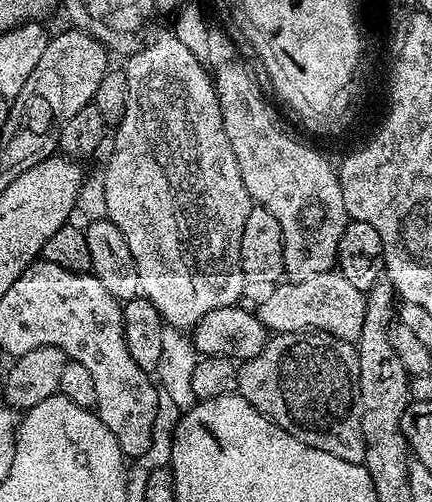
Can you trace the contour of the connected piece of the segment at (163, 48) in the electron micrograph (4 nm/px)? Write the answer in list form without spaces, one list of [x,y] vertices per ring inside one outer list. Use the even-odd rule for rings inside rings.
[[[166,33],[166,35],[157,35],[149,44],[138,46],[136,50],[132,52],[124,60],[123,70],[127,77],[127,109],[123,113],[120,123],[116,124],[114,133],[111,135],[111,143],[113,139],[113,152],[109,155],[109,164],[105,167],[105,211],[104,214],[118,227],[123,233],[123,237],[127,237],[127,249],[131,249],[131,257],[135,261],[137,266],[137,272],[139,273],[139,281],[141,282],[141,295],[151,301],[151,305],[155,305],[155,309],[159,309],[162,319],[170,328],[178,329],[192,329],[197,322],[203,317],[207,317],[207,313],[211,313],[211,309],[223,309],[224,307],[235,307],[242,302],[241,294],[244,293],[245,287],[247,288],[247,280],[243,269],[241,268],[241,242],[243,241],[243,225],[247,225],[247,213],[255,205],[253,200],[250,199],[247,193],[247,185],[243,185],[243,177],[239,173],[239,165],[237,164],[237,158],[235,153],[231,149],[231,141],[227,141],[227,133],[225,132],[225,126],[223,125],[223,113],[221,112],[221,106],[219,105],[219,97],[217,96],[217,89],[213,84],[213,78],[210,72],[207,70],[206,64],[200,63],[195,57],[195,53],[191,53],[191,49],[187,49],[187,45],[183,45],[183,41],[179,41],[179,37],[172,33]]]

